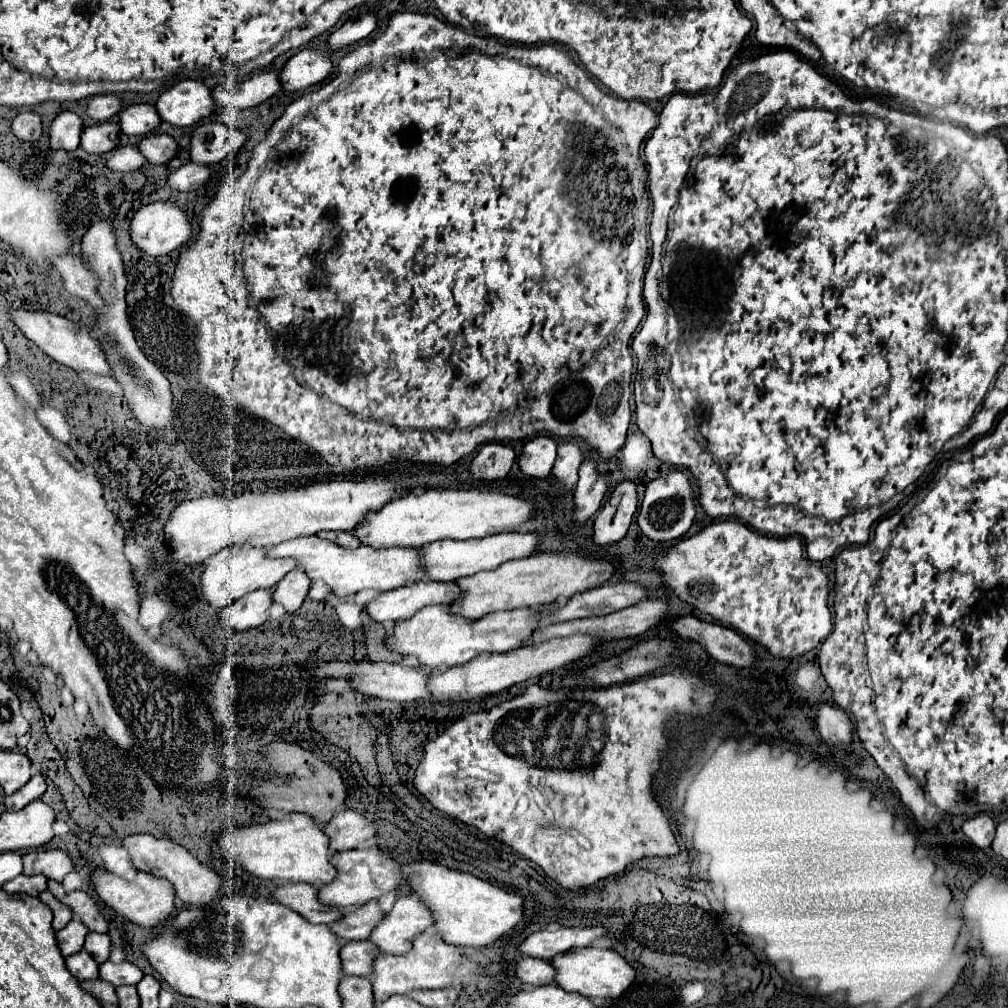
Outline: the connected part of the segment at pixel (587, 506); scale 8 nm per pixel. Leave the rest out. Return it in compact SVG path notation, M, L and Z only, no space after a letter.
M586 460L580 466L580 480L574 488L574 514L572 520L576 524L584 524L598 508L606 492L606 478L598 474L592 460Z

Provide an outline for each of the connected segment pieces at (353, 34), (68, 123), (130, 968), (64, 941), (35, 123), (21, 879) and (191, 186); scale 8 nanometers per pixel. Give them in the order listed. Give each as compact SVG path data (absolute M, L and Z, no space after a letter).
M364 14L364 16L358 16L358 18L350 18L336 32L330 34L328 48L330 50L342 50L342 48L366 38L374 28L376 28L376 16L374 14Z
M60 112L48 132L48 144L50 148L58 150L76 150L80 144L80 134L82 134L82 120L74 112Z
M106 960L104 964L100 964L100 980L106 980L114 986L122 986L122 984L138 984L142 978L142 970L130 962L120 962L114 964L110 960Z
M72 920L70 924L66 924L66 928L56 932L56 942L58 942L62 956L66 958L66 956L80 952L86 934L88 934L88 928L84 928L84 924L80 924L80 920Z
M20 112L12 120L12 134L22 142L36 142L42 136L42 120L34 112Z
M36 874L36 876L16 876L14 880L2 884L2 888L8 892L8 894L18 894L18 892L24 892L28 896L38 896L40 892L46 890L46 878Z
M186 162L186 164L182 164L178 170L174 170L174 172L168 176L166 184L168 184L172 190L178 190L178 192L194 192L194 190L198 190L200 186L204 186L208 178L210 178L208 166Z

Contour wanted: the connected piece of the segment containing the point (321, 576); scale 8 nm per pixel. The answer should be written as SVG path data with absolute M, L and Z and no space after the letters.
M302 536L294 540L284 540L276 546L272 546L266 552L268 558L294 558L298 568L306 572L310 580L322 580L326 582L336 596L350 596L360 590L376 590L376 592L388 592L394 588L404 586L408 580L422 580L424 570L420 568L420 558L416 548L382 548L374 550L370 546L358 546L354 550L340 548L338 544L332 544L328 540L320 540L318 536Z

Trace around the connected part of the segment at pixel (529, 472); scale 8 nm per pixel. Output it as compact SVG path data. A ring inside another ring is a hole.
M538 436L524 446L522 456L518 458L518 466L522 474L530 478L546 478L552 470L554 460L556 460L556 442L548 436Z

